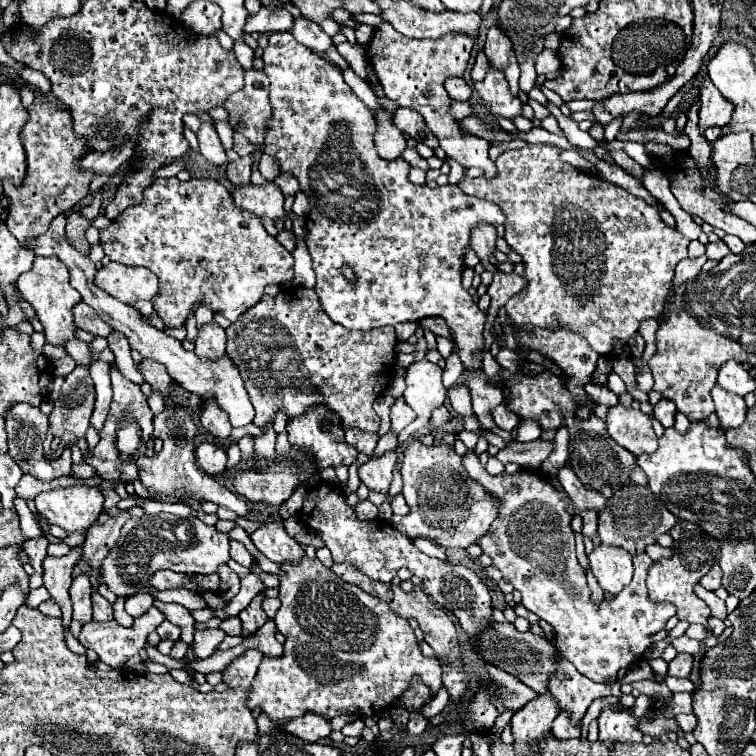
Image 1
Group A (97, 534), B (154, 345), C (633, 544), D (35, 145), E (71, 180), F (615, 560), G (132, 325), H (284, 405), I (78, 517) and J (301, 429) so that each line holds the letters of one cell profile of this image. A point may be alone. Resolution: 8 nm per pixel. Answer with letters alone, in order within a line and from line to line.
A
B G
C
D E
F
H
I
J

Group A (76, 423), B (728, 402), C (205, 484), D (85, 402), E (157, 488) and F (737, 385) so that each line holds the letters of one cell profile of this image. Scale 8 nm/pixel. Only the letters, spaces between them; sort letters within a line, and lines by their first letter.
A D
B
C E
F

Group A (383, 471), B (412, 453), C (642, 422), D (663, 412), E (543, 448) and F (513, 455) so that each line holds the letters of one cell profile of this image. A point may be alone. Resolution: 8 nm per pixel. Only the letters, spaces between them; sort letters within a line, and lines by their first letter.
A
B
C
D
E F

